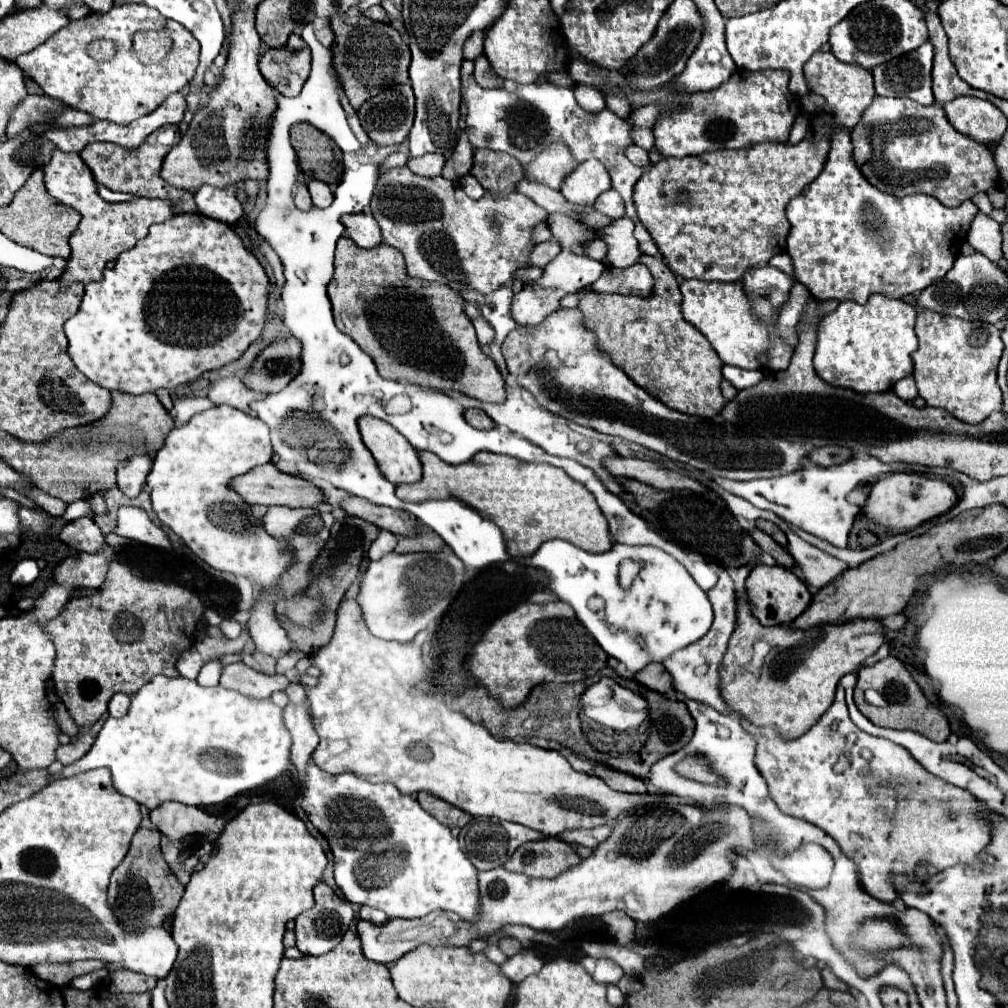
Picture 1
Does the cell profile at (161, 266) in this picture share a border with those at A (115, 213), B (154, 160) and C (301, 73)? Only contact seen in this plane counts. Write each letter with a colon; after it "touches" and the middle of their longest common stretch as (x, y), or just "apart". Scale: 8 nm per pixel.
A: touches (129, 248)
B: touches (186, 212)
C: apart

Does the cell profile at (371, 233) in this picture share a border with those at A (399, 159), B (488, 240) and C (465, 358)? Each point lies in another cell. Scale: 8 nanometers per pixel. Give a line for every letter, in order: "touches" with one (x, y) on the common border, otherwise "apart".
A: apart
B: touches (378, 225)
C: touches (361, 246)

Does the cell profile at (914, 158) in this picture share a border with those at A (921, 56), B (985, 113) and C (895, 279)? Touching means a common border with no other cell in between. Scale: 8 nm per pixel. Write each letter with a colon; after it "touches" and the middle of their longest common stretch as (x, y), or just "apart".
A: touches (906, 97)
B: touches (961, 132)
C: touches (893, 194)

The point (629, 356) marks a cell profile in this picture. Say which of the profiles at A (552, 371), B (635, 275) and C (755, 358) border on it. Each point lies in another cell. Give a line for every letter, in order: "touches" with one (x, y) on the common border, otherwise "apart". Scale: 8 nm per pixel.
A: touches (631, 378)
B: touches (631, 294)
C: touches (696, 326)

